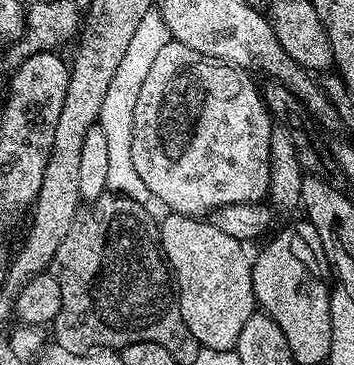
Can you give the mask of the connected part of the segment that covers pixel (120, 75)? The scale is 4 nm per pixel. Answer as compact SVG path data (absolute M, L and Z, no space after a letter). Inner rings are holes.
M128 45L127 52L119 66L119 71L111 80L107 88L107 96L104 97L103 108L99 125L107 136L107 188L114 193L121 193L126 198L135 199L141 205L150 205L154 196L147 188L147 184L140 179L139 172L135 171L131 157L131 136L134 134L135 105L139 100L139 91L143 82L137 82L133 78L133 46Z

